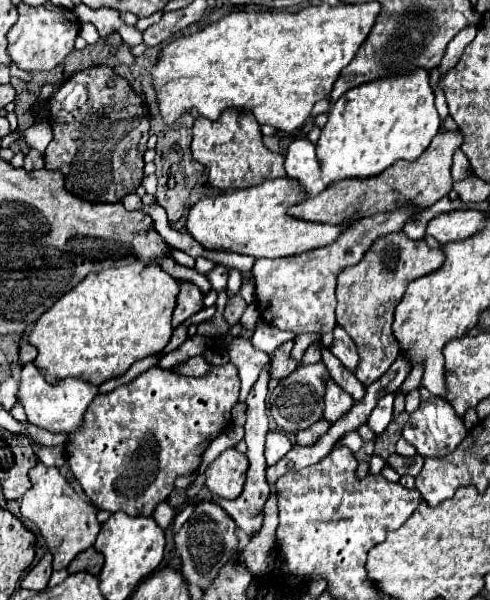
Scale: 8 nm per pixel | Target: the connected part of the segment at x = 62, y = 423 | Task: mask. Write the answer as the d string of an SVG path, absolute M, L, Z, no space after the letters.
M33 363L23 365L21 383L19 383L19 391L17 391L17 399L23 403L29 423L43 427L51 433L65 433L65 435L77 433L81 429L85 413L97 395L99 395L99 389L95 385L91 385L83 379L75 379L75 377L63 379L57 383L47 383L43 373Z

